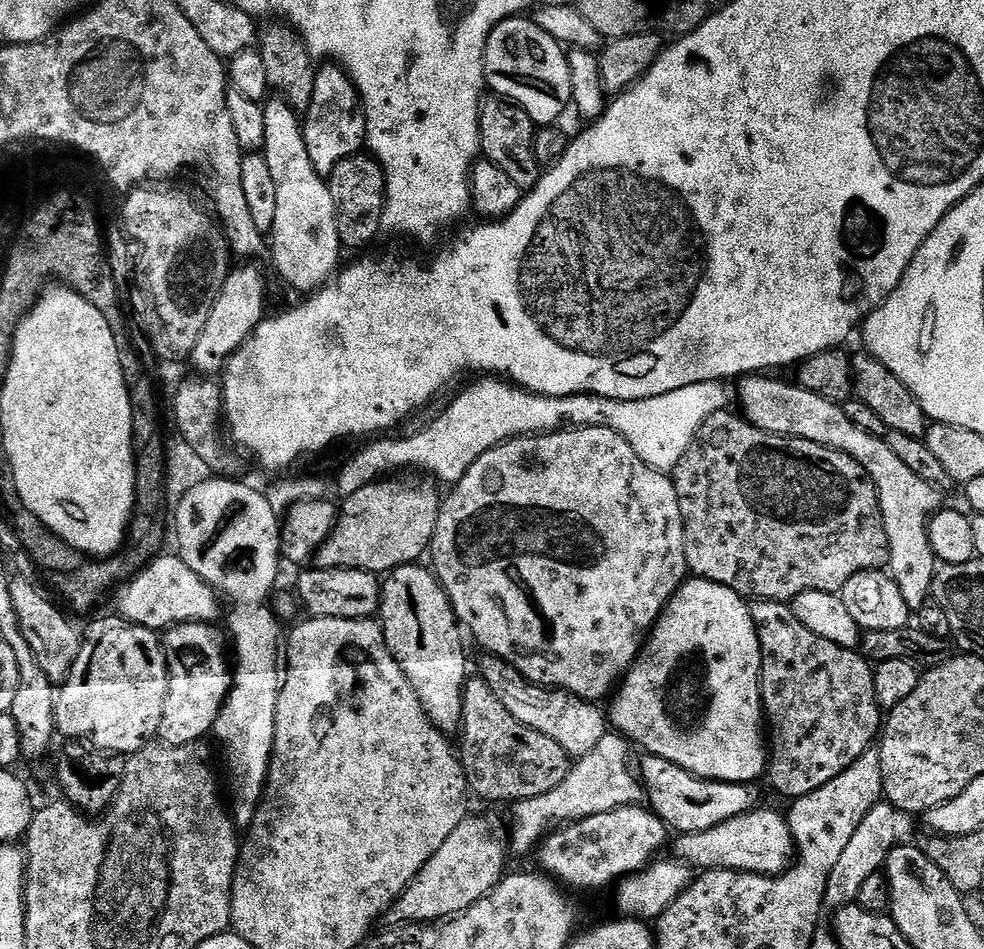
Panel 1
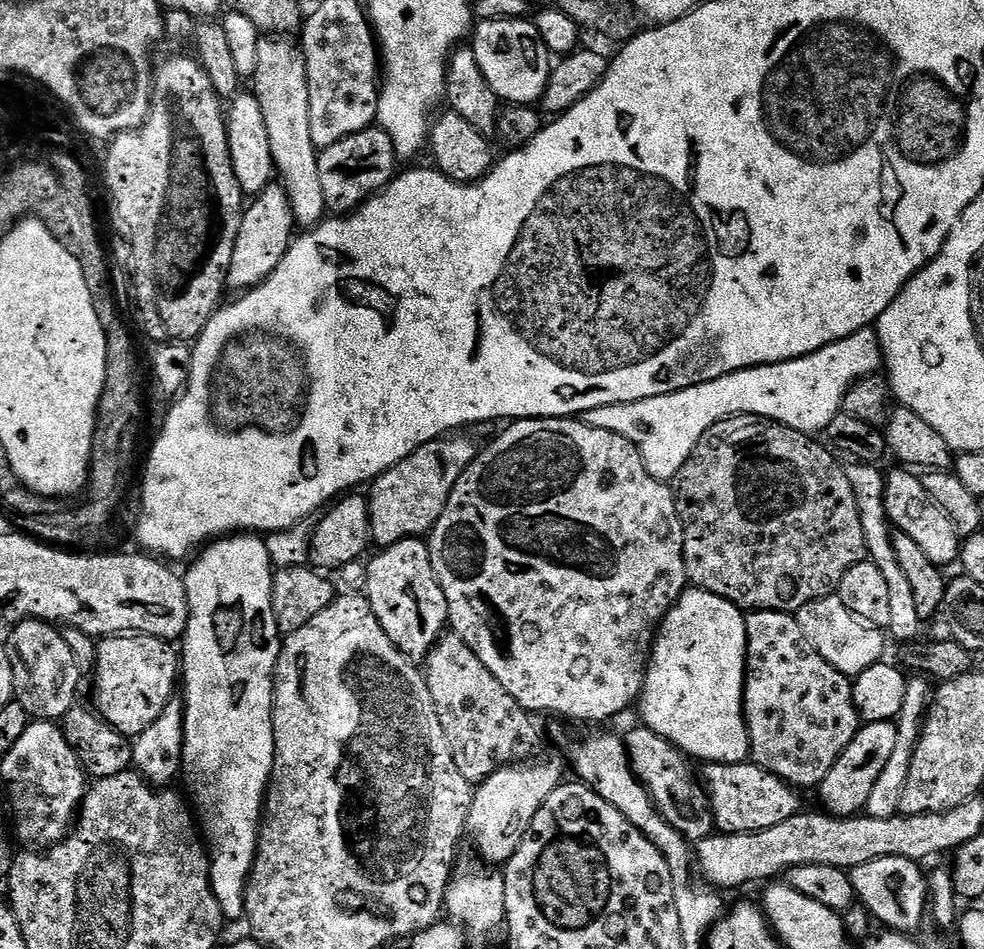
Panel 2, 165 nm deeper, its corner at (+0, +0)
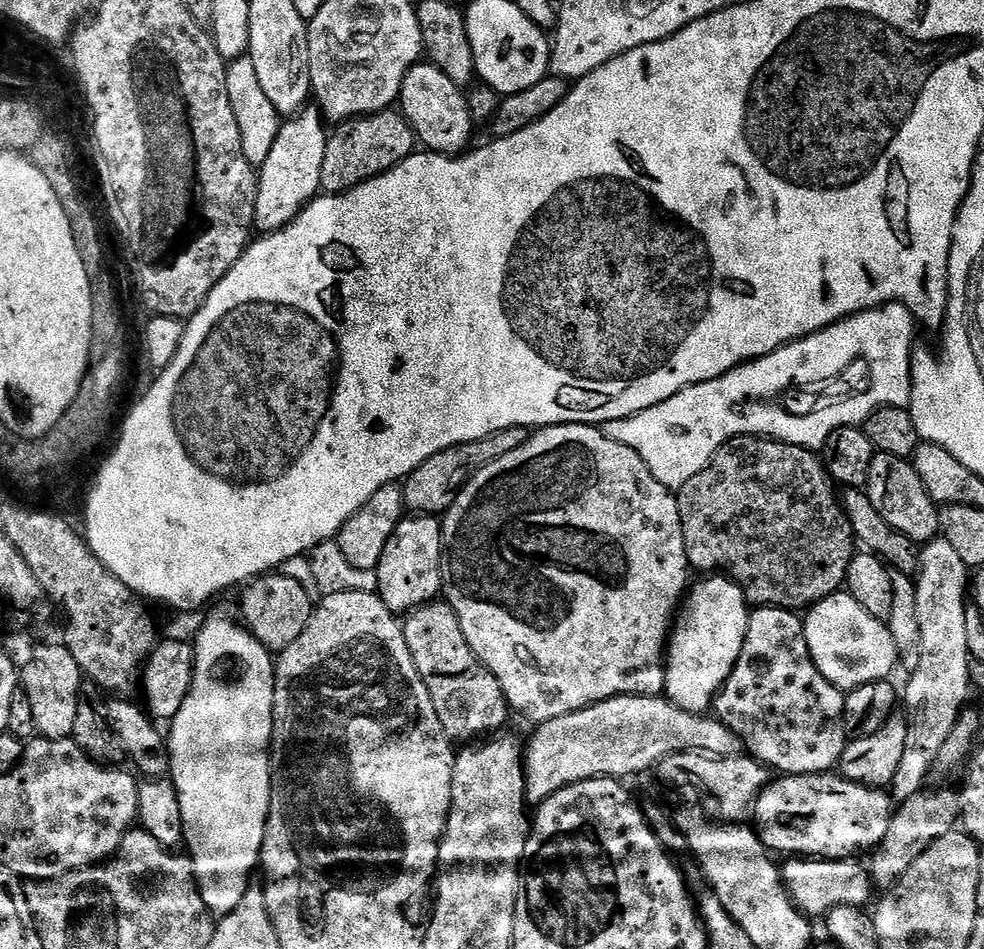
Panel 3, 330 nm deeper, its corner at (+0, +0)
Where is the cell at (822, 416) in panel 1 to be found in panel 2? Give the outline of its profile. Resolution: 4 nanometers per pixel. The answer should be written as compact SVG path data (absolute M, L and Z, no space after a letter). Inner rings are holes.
M855 462L849 463L846 468L854 490L854 498L858 502L858 514L862 518L862 534L866 534L867 559L874 566L878 566L878 570L882 570L890 594L890 622L886 629L887 635L891 639L893 636L894 639L900 640L899 642L916 642L921 639L922 621L918 618L918 609L914 603L914 590L902 566L898 564L898 554L894 552L892 545L893 529L889 525L884 505L886 476L883 471L880 473L880 470L875 464L857 464Z

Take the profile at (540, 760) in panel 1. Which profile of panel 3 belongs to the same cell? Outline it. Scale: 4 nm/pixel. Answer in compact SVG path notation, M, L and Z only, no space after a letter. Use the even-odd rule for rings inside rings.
M447 602L422 604L407 613L402 623L410 658L414 658L414 666L422 682L426 682L426 690L430 690L438 722L442 722L448 739L472 742L499 733L510 717L508 699L498 686L498 678L470 650L452 607Z

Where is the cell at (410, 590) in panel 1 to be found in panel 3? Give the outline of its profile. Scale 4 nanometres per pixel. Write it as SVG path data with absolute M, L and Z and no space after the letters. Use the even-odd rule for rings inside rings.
M412 514L405 518L398 530L390 534L390 542L386 542L386 550L382 550L382 562L378 562L375 570L380 601L397 614L407 614L419 605L433 603L444 586L443 549L444 530L437 517Z

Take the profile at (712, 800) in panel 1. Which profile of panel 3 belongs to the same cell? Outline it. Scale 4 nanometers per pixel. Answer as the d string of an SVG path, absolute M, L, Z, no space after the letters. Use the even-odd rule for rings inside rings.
M839 774L781 775L776 779L760 792L754 809L759 838L765 849L773 853L846 860L860 854L856 852L868 854L879 848L882 838L886 838L886 830L890 830L894 801L887 791L855 784Z

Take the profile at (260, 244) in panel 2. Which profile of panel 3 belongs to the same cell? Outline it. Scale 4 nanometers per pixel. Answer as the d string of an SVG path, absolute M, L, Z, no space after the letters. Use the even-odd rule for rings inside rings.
M305 106L295 116L281 123L270 155L266 162L258 166L258 198L254 202L252 223L257 233L267 234L282 230L292 223L311 200L316 199L321 191L322 161L326 158L329 135L326 121L316 106Z

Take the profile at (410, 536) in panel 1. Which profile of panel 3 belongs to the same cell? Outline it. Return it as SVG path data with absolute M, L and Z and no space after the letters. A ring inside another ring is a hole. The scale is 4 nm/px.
M510 426L481 440L462 442L426 458L426 462L422 462L422 466L418 466L418 470L414 470L403 481L405 509L412 514L439 517L448 511L454 498L458 498L458 494L467 486L475 472L482 470L490 462L502 458L502 454L510 454L510 450L518 450L518 446L522 446L522 442L526 442L529 435L529 429Z

